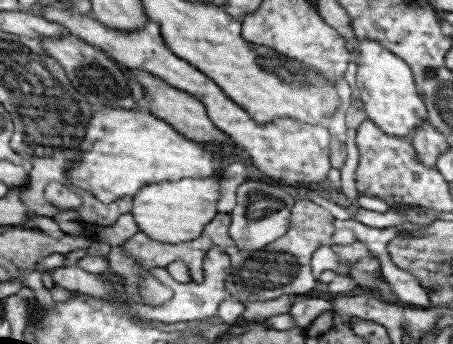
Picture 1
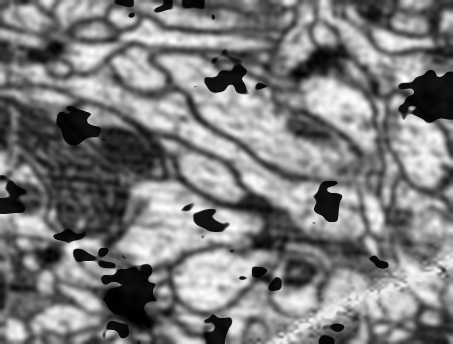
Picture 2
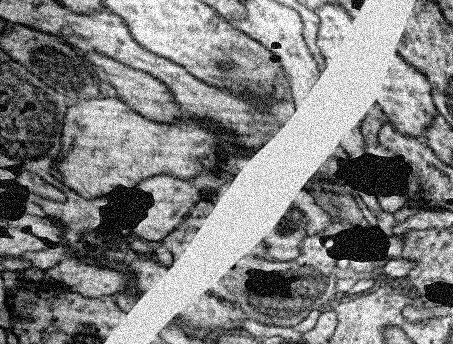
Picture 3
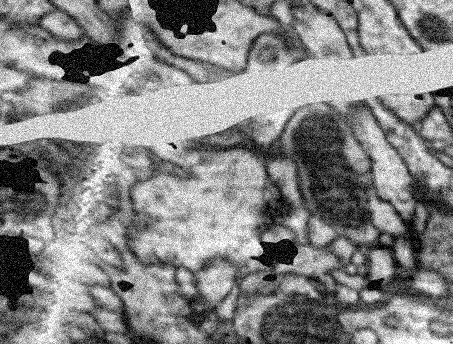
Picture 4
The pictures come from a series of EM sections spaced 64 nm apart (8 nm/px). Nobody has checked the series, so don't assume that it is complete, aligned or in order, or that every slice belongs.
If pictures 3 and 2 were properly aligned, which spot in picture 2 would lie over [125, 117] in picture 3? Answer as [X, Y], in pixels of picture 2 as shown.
[187, 196]

